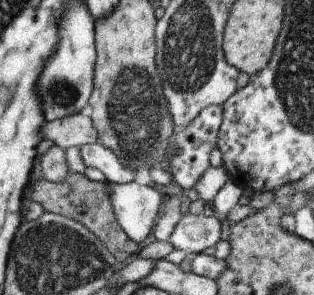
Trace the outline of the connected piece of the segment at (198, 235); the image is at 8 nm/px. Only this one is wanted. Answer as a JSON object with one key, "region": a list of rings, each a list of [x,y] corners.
{"region":[[[214,215],[182,216],[170,233],[167,242],[185,254],[198,254],[220,240],[222,217]]]}

